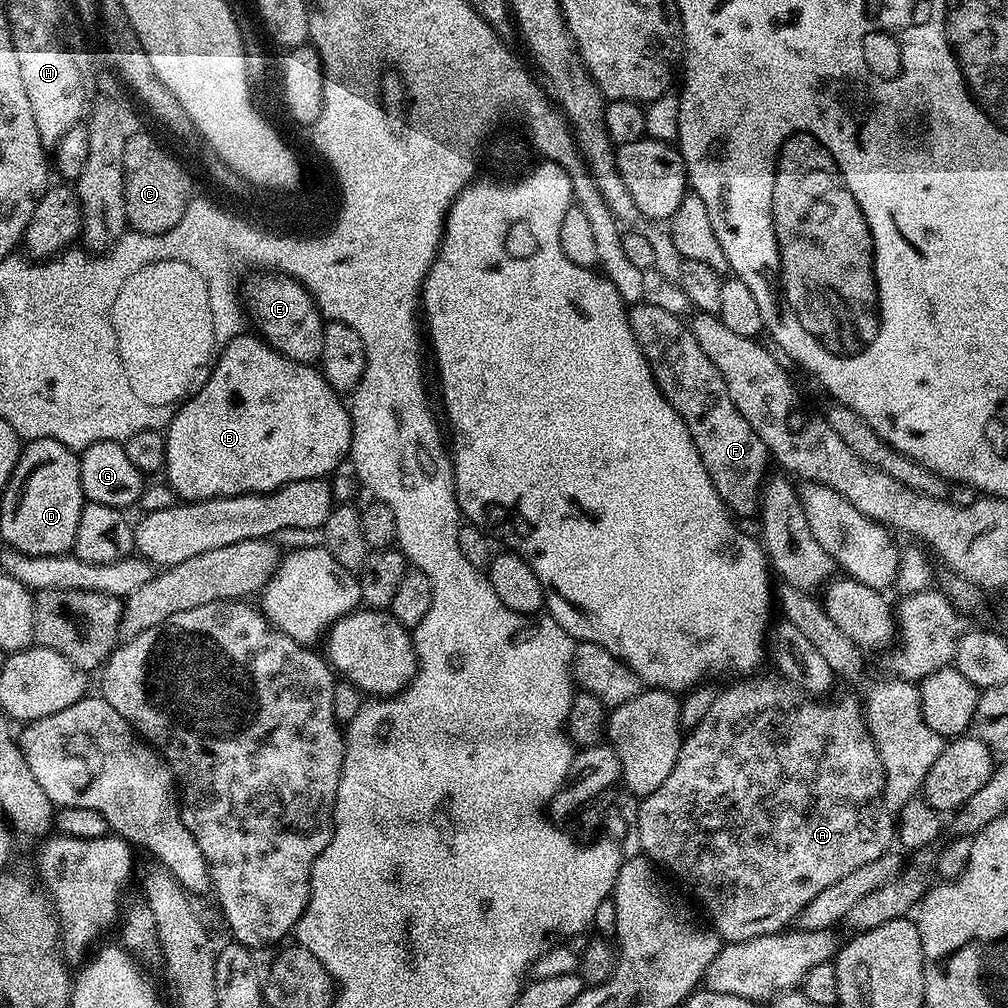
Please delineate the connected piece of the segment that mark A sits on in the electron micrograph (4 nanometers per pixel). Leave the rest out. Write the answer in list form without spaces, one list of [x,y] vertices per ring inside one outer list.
[[[752,674],[740,678],[737,684],[728,689],[717,691],[714,706],[709,712],[681,739],[678,758],[674,762],[674,770],[666,777],[666,782],[658,786],[650,795],[639,801],[640,809],[634,816],[634,835],[638,848],[653,864],[665,873],[673,872],[694,895],[700,899],[702,907],[708,911],[711,927],[721,941],[737,944],[759,936],[775,936],[785,931],[788,924],[797,919],[800,911],[810,903],[826,886],[834,886],[838,878],[846,878],[858,866],[866,866],[866,862],[874,862],[889,851],[894,844],[894,824],[889,813],[884,811],[884,771],[878,758],[878,750],[868,733],[868,723],[864,720],[864,710],[859,699],[844,696],[841,700],[817,698],[808,695],[800,688],[789,684],[779,675],[760,676]]]

